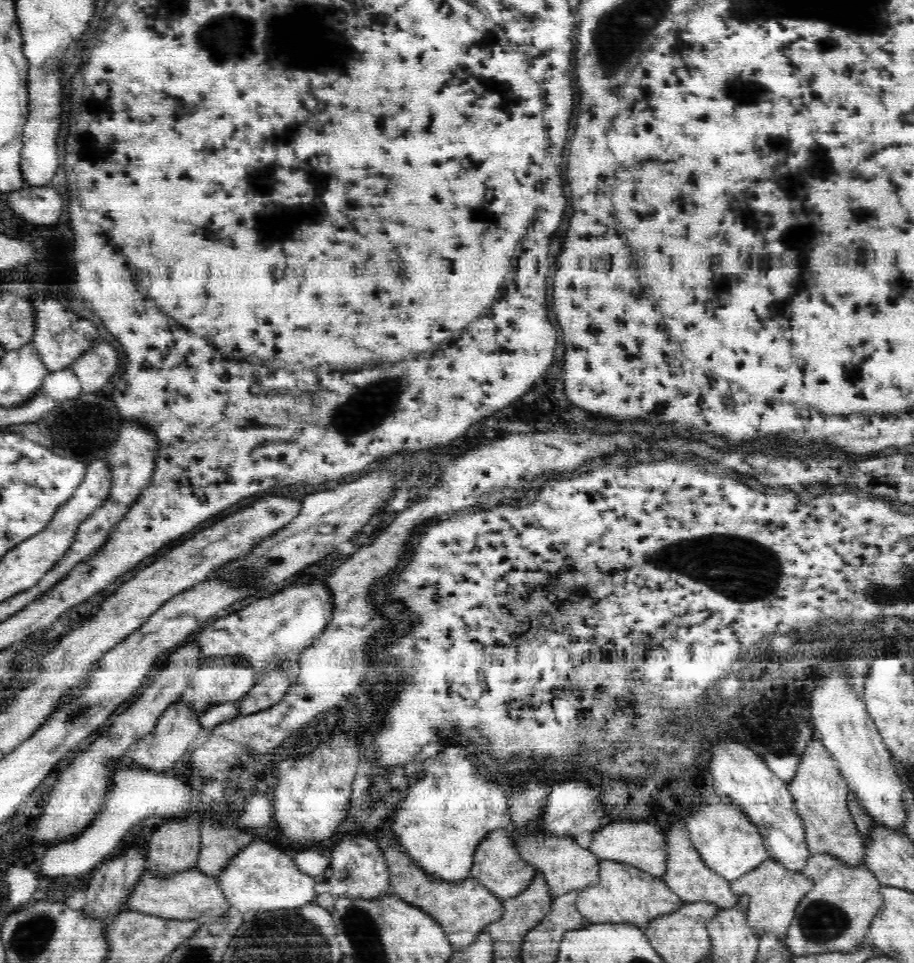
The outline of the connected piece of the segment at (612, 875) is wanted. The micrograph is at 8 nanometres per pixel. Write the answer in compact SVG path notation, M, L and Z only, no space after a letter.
M599 860L599 881L579 892L577 909L586 924L630 923L645 928L653 918L675 911L683 905L664 880L651 876L632 864Z

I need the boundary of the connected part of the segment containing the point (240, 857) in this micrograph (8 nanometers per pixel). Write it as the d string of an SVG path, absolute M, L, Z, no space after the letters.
M263 835L256 837L248 846L242 847L230 859L230 864L218 874L217 885L222 889L234 913L276 911L304 906L316 899L316 880L297 868L284 849L275 847Z

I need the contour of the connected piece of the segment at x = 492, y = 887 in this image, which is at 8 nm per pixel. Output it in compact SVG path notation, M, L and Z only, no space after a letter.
M498 829L490 832L490 835L486 836L486 839L476 847L473 859L471 869L473 878L503 901L524 891L534 880L536 874L535 869L531 868L518 853L510 829Z

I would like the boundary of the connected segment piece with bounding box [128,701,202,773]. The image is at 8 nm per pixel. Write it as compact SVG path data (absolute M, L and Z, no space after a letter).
M175 701L160 715L154 730L141 738L128 754L142 769L161 773L170 772L175 762L188 750L188 744L196 738L200 730L202 730L202 725L196 711L184 701Z

